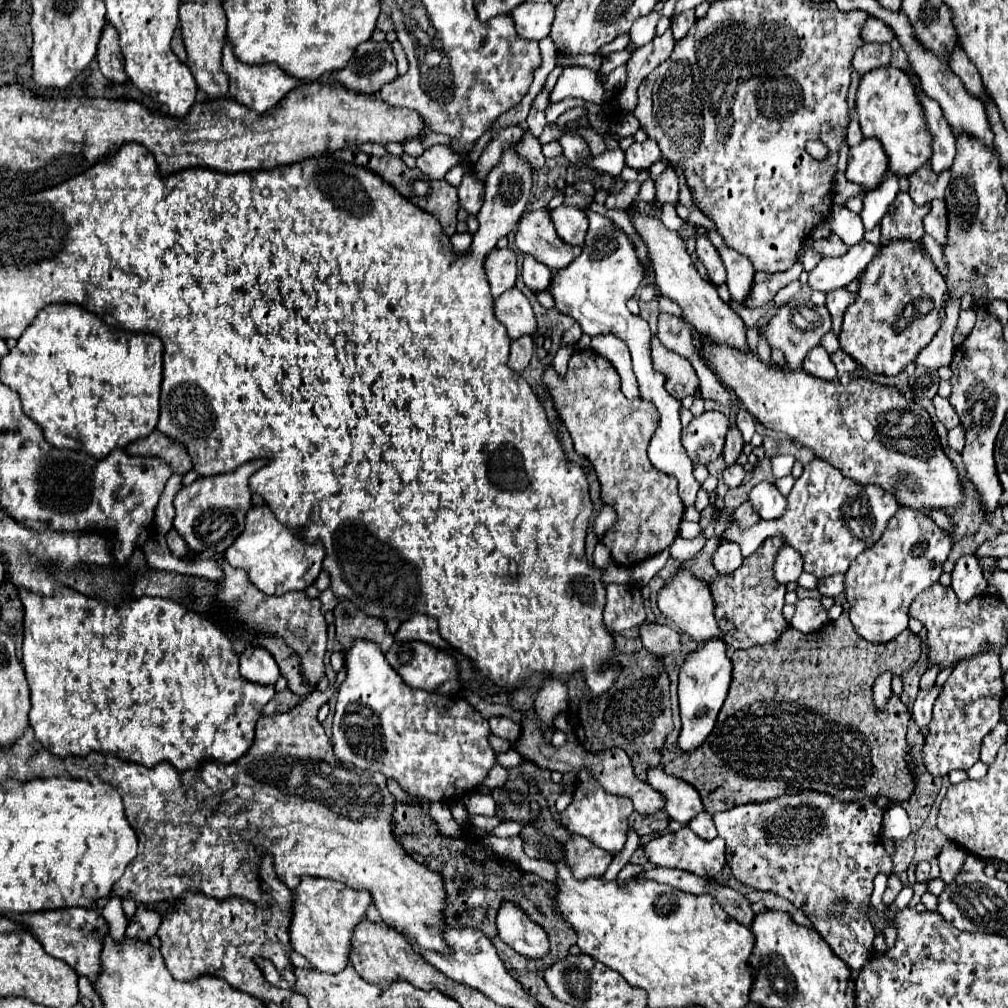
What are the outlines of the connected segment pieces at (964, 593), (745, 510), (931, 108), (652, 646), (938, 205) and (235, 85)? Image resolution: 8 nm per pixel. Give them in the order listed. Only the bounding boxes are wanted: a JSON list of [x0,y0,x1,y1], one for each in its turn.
[[951,555,987,601],[731,501,761,527],[917,85,955,173],[639,623,681,657],[923,201,947,247],[223,43,301,113]]

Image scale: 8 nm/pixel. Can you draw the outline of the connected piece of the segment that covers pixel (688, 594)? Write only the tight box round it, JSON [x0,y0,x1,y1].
[657,571,723,645]

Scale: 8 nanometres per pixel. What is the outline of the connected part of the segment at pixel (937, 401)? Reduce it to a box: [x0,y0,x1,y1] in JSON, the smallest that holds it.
[933,395,959,429]

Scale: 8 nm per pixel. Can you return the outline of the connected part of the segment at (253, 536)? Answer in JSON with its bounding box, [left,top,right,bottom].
[227,505,325,595]

